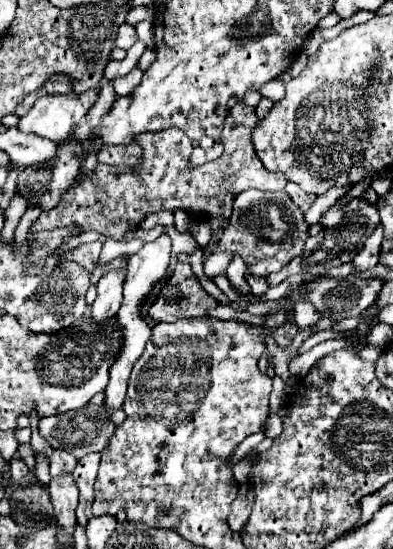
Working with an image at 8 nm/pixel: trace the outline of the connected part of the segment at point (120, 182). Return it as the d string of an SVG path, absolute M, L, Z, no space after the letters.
M243 102L237 103L231 109L231 119L227 119L223 127L223 155L207 165L201 165L199 169L189 167L193 146L183 131L165 129L157 133L141 133L135 139L143 149L141 163L137 163L137 167L99 165L91 175L87 175L87 179L83 179L83 183L69 189L61 197L61 203L57 207L43 211L31 225L31 231L49 231L75 223L85 231L93 229L115 241L123 241L125 233L135 231L149 213L163 209L173 211L177 207L185 209L193 217L207 219L213 231L221 229L223 219L231 215L233 201L241 191L255 187L261 191L277 193L287 185L287 179L283 175L265 171L253 151L251 135L258 123L253 107L246 106Z

